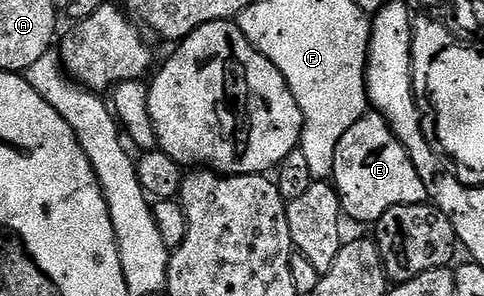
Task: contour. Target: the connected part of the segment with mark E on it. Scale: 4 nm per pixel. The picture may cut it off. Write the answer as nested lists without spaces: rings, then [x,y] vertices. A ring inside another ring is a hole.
[[[366,111],[363,116],[339,139],[339,147],[335,151],[335,167],[331,184],[341,196],[341,211],[346,218],[353,221],[369,221],[376,223],[391,207],[400,205],[423,205],[429,201],[427,187],[423,187],[423,179],[419,179],[419,171],[411,159],[411,155],[403,147],[400,139],[393,134],[393,129],[387,123],[383,114],[376,111]]]

